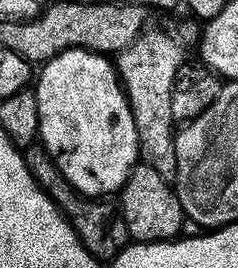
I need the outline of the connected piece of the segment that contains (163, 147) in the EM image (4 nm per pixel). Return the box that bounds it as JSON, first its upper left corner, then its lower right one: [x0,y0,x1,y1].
[115,30,182,182]

